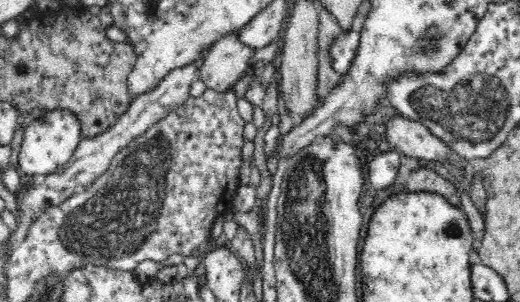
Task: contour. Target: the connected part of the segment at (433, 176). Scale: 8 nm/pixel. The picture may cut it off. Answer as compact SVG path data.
M413 169L409 175L410 189L414 192L424 191L444 196L452 205L461 207L456 187L432 169Z

